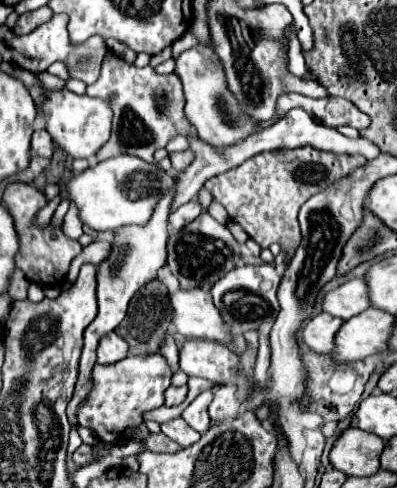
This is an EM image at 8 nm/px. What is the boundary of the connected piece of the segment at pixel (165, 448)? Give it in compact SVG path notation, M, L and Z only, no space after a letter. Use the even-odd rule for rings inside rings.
M164 433L148 435L148 437L146 437L146 445L148 445L146 449L156 451L156 453L176 453L176 451L180 451L180 449L182 449L176 441L168 439Z

